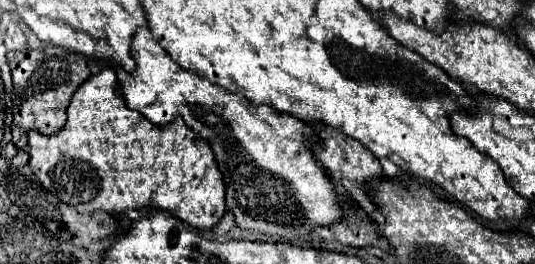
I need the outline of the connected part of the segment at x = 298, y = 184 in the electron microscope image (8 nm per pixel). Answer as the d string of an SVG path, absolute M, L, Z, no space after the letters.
M138 28L132 40L132 58L136 60L136 70L132 74L116 68L126 106L144 114L154 124L166 124L180 116L184 118L186 126L190 126L194 132L198 132L200 138L210 144L218 168L224 176L226 208L234 214L234 220L240 228L282 238L280 242L296 244L296 240L308 236L312 228L328 228L342 220L342 204L338 200L334 184L330 182L326 168L314 158L314 146L318 146L318 138L310 138L308 124L290 114L278 114L270 106L254 108L248 100L230 94L222 86L210 84L208 80L186 72L170 58L170 54L166 54L166 50L162 50L158 42L154 42L148 28Z

